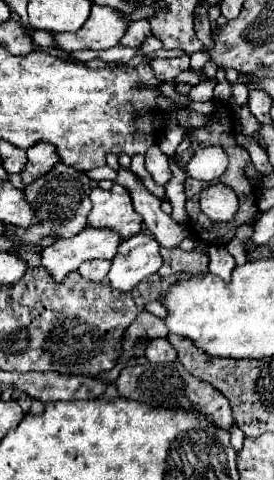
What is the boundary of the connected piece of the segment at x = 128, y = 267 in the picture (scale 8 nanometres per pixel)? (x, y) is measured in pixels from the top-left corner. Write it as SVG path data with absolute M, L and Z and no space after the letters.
M141 232L121 242L107 278L115 290L129 292L141 280L157 272L161 264L163 260L159 254L157 240Z

